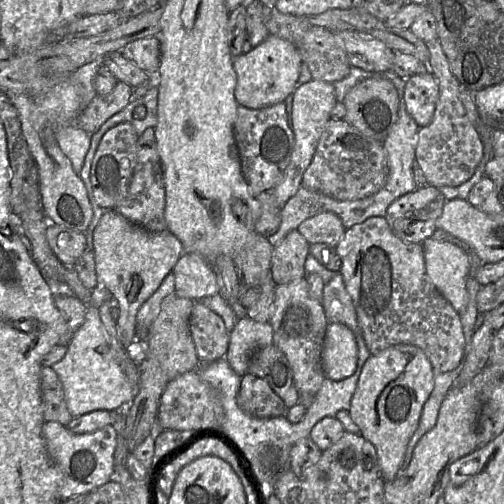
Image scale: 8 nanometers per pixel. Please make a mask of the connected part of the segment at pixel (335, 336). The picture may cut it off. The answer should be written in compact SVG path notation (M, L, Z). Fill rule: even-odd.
M328 323L322 349L325 377L339 381L356 371L358 347L354 333L341 323Z

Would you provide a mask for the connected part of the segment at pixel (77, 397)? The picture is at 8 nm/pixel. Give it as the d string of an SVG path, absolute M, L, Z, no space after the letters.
M74 265L65 266L63 281L72 289L74 295L87 306L85 321L73 334L66 355L60 362L52 366L62 382L68 410L72 417L78 417L97 410L113 411L125 408L137 395L138 386L131 384L112 353L111 342L101 321L99 310L91 304L92 290L83 285Z

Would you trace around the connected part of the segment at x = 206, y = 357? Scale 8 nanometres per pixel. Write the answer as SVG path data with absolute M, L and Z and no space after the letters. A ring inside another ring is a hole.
M195 302L189 327L200 361L212 363L225 357L229 346L229 332L218 314L203 303Z

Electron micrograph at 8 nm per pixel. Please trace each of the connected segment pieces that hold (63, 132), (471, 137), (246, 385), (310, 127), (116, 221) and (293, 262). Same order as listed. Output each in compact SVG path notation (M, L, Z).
M66 124L57 129L56 139L64 155L71 161L74 170L80 174L90 147L91 134L76 124Z
M437 38L429 41L426 45L430 52L429 69L438 81L439 98L437 100L434 116L431 122L418 130L415 160L424 173L428 185L432 185L434 187L456 187L468 181L473 176L477 166L483 158L483 144L474 126L466 115L466 110L459 98L460 83L451 72L448 60L442 50L439 39Z
M251 373L241 377L237 403L245 413L255 418L286 416L289 409L264 379Z
M312 79L294 90L291 120L294 147L283 177L273 189L281 208L301 186L303 174L312 161L319 139L327 122L331 119L331 111L336 102L334 85L329 82Z
M115 209L106 211L93 234L99 284L117 300L118 333L125 345L136 340L136 316L141 305L158 289L184 254L180 240L170 231L151 232L125 218Z
M290 231L274 248L270 274L277 285L306 276L305 261L310 244L300 232Z

